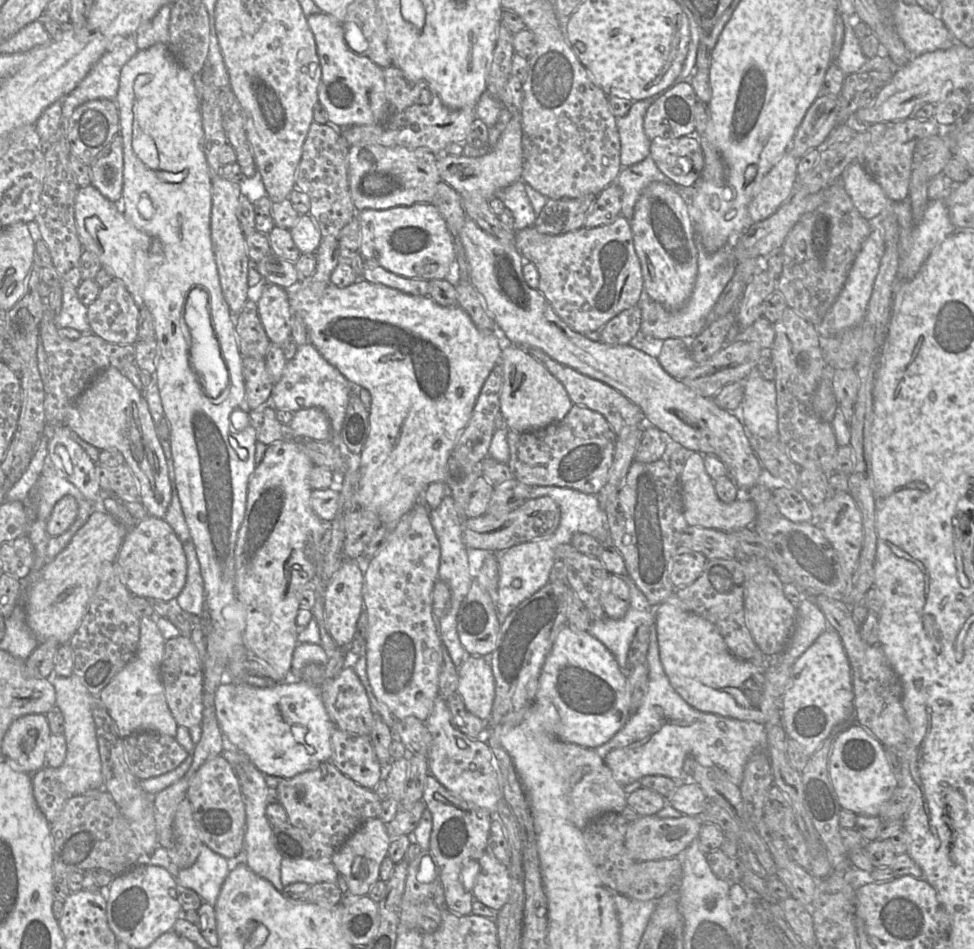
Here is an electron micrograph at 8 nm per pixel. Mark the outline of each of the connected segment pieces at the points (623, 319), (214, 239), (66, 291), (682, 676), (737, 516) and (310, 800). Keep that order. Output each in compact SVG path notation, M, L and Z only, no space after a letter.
M638 305L626 309L601 328L601 342L609 345L626 345L640 332L641 310Z
M218 174L211 187L210 235L215 263L223 297L232 314L237 314L247 301L247 275L250 259L246 247L245 235L236 216L240 196L237 182L226 180Z
M69 282L62 283L62 306L55 317L58 328L72 328L82 334L91 333L87 320L87 306L82 304L77 289Z
M675 592L656 607L655 627L664 672L673 689L690 706L701 712L728 718L761 724L781 724L780 698L776 698L775 688L767 682L765 669L750 660L735 657L716 627L701 616L687 610Z
M695 452L686 460L683 471L679 475L679 481L684 517L688 526L731 532L751 527L755 523L757 517L756 506L746 495L741 495L731 503L724 503L718 498L714 481L706 472L703 454Z
M330 762L291 778L282 778L276 787L279 802L287 812L289 823L297 827L314 850L314 858L332 858L337 849L364 822L378 818L381 800L372 791L356 784Z

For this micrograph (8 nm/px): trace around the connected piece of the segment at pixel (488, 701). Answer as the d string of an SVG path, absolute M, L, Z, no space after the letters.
M468 657L458 667L457 693L465 708L476 717L488 720L495 697L495 680L483 657Z

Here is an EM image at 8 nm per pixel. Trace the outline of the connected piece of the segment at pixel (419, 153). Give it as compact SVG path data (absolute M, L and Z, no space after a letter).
M360 143L349 149L349 189L358 211L386 210L397 206L431 203L442 181L437 155L425 148L385 147Z

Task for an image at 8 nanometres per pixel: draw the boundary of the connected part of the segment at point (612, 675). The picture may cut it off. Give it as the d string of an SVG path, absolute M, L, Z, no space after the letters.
M568 624L559 631L543 664L535 696L540 698L548 698L558 711L556 739L592 749L608 742L631 716L627 673L602 642Z

